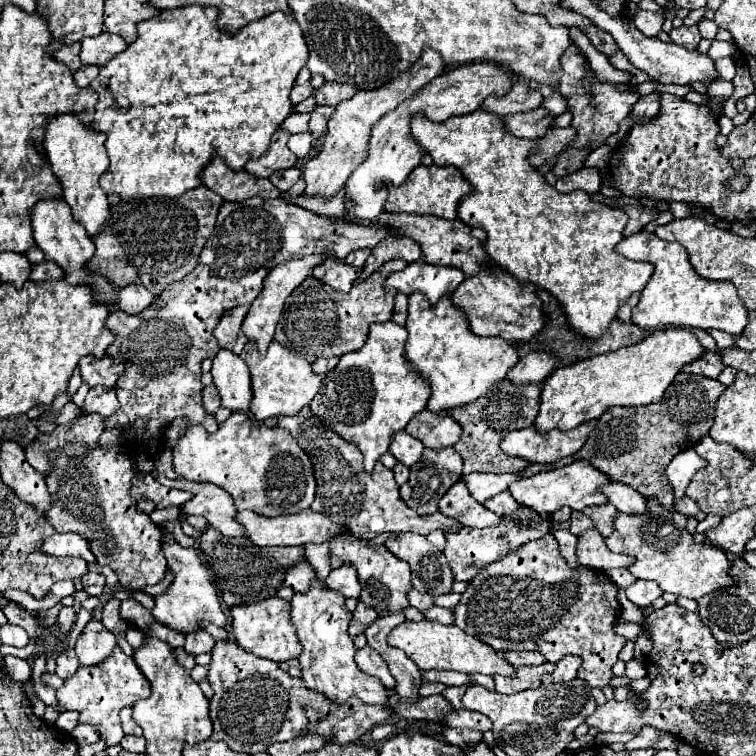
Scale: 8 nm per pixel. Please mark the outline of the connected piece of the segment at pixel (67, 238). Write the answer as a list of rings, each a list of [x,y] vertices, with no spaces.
[[[45,198],[41,202],[37,202],[37,206],[33,206],[31,210],[31,222],[33,222],[33,238],[37,242],[37,246],[45,252],[45,258],[55,260],[63,270],[65,270],[65,280],[73,282],[73,284],[87,284],[93,290],[95,300],[99,302],[115,302],[115,288],[101,276],[95,272],[89,272],[85,268],[85,262],[93,256],[95,252],[95,244],[93,240],[87,236],[87,230],[73,220],[71,216],[71,208],[63,198]]]

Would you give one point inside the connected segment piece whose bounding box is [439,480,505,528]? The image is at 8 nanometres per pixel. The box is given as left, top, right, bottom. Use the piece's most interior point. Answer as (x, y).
(457, 503)

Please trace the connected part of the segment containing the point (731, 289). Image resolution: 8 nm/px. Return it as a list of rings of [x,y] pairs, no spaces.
[[[637,232],[629,238],[623,238],[615,250],[629,260],[643,260],[655,266],[653,276],[641,292],[639,304],[633,308],[631,322],[643,330],[657,326],[687,326],[703,330],[725,330],[729,334],[741,334],[747,326],[747,310],[737,296],[737,290],[731,282],[713,282],[703,280],[691,266],[687,250],[677,242],[665,242],[653,232]]]

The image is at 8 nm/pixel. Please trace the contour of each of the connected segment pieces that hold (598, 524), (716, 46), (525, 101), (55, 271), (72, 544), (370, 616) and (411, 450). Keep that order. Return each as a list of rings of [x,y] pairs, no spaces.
[[[607,502],[603,506],[591,506],[591,508],[585,508],[583,510],[585,516],[589,516],[593,520],[593,528],[603,534],[603,536],[609,536],[613,532],[613,518],[617,514],[617,510]]]
[[[713,40],[711,50],[709,50],[709,58],[713,58],[713,60],[725,58],[725,56],[731,56],[733,50],[735,50],[735,44],[733,44],[733,42],[719,42],[719,40]]]
[[[515,82],[515,86],[503,98],[489,96],[481,108],[499,116],[509,116],[537,110],[539,106],[541,106],[541,92],[529,88],[529,84],[525,82]]]
[[[39,262],[39,264],[33,264],[31,266],[31,282],[55,282],[55,280],[63,280],[63,270],[57,268],[55,262]]]
[[[75,532],[53,534],[43,542],[41,552],[49,556],[75,556],[75,558],[83,558],[85,562],[95,562],[93,552],[89,550],[89,542]]]
[[[361,600],[357,602],[357,608],[353,612],[353,620],[351,620],[351,626],[349,626],[349,634],[351,638],[355,638],[357,634],[363,634],[367,624],[371,624],[373,620],[377,618],[377,612],[375,610],[369,610],[369,606],[365,606]]]
[[[405,430],[397,432],[397,434],[393,436],[393,442],[389,444],[389,452],[391,452],[399,462],[403,462],[403,464],[407,464],[407,466],[415,464],[415,462],[421,458],[423,448],[425,448],[425,446],[421,444],[421,440],[413,438],[413,436],[407,434]]]

